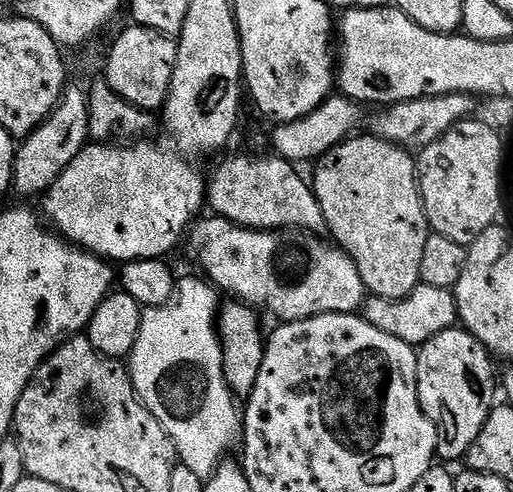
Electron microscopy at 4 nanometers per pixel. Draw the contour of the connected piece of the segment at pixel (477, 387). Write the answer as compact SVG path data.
M462 326L450 328L441 334L437 334L433 338L429 338L429 342L425 342L418 349L417 355L419 358L417 362L417 394L419 395L419 405L421 406L421 410L433 422L435 431L439 433L439 441L435 447L435 455L443 462L451 462L447 460L462 461L467 455L469 446L473 446L473 442L477 442L477 434L481 434L481 426L485 426L485 422L489 418L492 408L494 408L497 403L497 397L495 397L495 392L497 396L497 372L495 376L495 368L491 365L491 363L493 363L493 357L491 353L487 351L487 347L481 342L477 342L477 338L473 338L473 334L469 334L467 329Z

